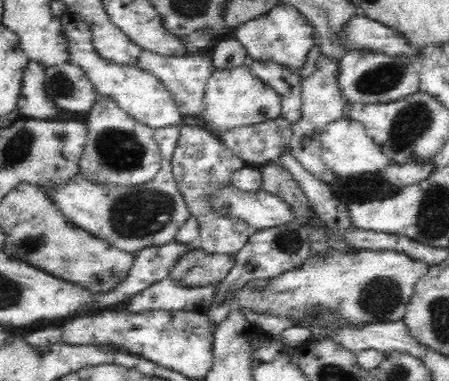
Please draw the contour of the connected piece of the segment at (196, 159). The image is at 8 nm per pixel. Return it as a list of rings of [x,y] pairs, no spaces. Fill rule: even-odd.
[[[182,125],[173,153],[169,158],[172,178],[188,213],[199,222],[199,243],[210,252],[235,253],[254,230],[248,220],[229,212],[220,201],[222,190],[232,190],[232,178],[238,170],[248,167],[247,161],[229,151],[206,130]]]

